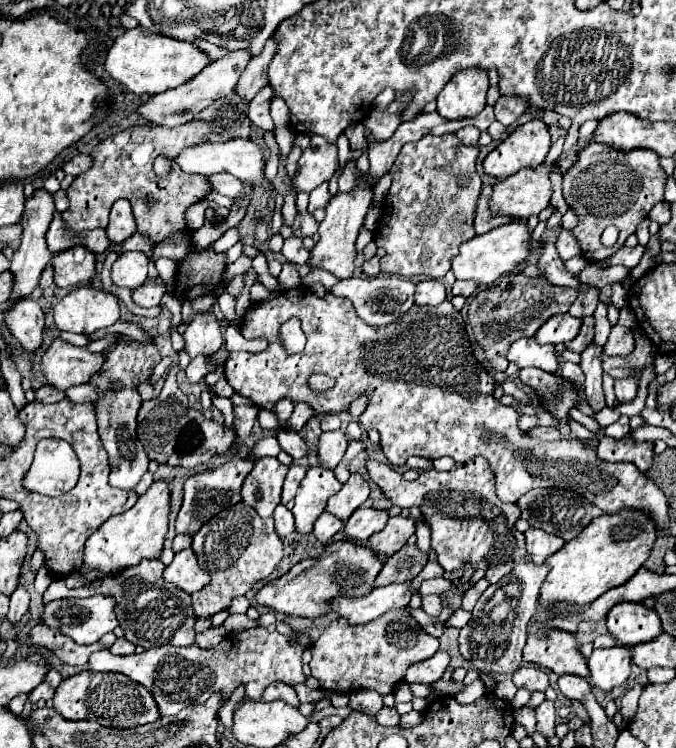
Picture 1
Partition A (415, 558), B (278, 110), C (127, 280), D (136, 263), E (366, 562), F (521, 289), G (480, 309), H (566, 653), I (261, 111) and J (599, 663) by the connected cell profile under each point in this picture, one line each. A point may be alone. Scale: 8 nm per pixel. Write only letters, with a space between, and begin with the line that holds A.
A
B
C D
E
F G
H
I
J

